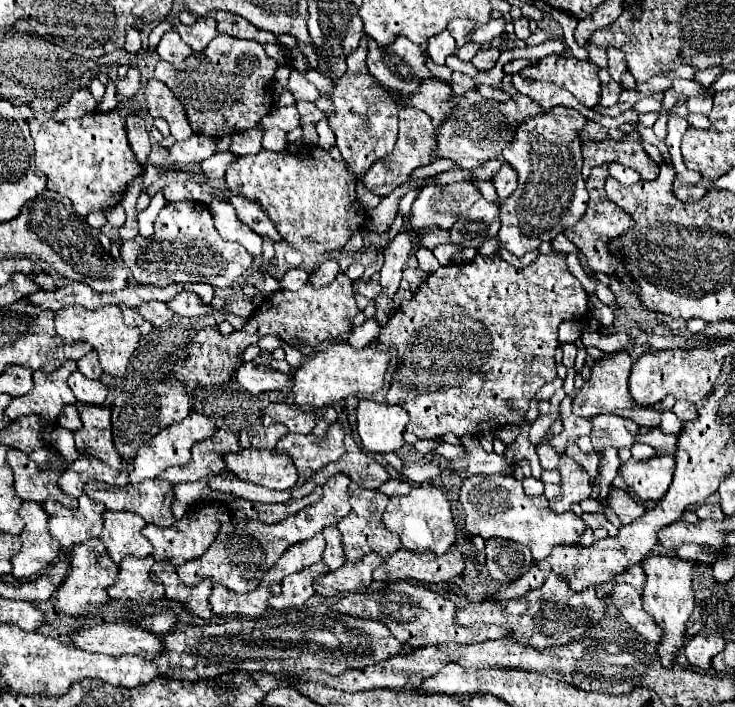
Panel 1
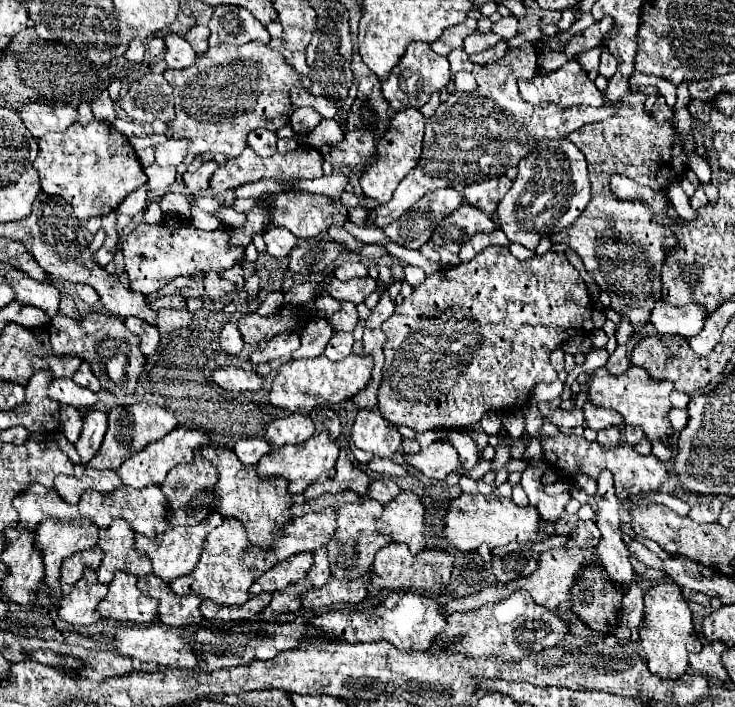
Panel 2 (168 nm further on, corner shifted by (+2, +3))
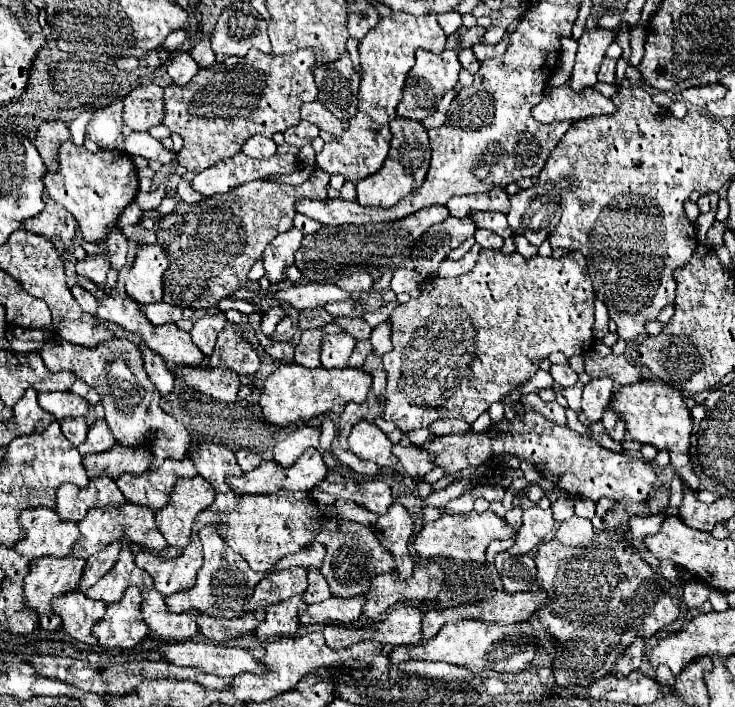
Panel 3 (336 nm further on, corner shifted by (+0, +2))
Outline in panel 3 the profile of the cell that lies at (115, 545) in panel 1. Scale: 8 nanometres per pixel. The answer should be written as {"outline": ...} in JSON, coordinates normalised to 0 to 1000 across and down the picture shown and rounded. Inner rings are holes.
{"outline":[[[166,764],[166,775],[163,786],[152,803],[152,809],[141,812],[125,832],[117,835],[117,840],[128,849],[139,849],[144,854],[152,854],[158,849],[163,849],[163,843],[169,840],[169,832],[174,832],[174,826],[180,829],[210,829],[207,815],[201,815],[201,809],[193,809],[185,798],[182,798],[182,784],[177,778],[177,764]]]}

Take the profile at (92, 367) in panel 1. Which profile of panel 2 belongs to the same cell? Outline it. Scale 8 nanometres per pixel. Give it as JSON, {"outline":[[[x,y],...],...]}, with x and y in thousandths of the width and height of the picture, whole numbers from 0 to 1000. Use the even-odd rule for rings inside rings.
{"outline":[[[112,513],[109,516],[109,522],[103,525],[103,530],[98,533],[109,547],[120,547],[122,553],[128,553],[128,556],[133,556],[136,553],[136,542],[133,542],[133,536],[128,533],[128,528],[125,528],[125,522],[122,522],[122,513]]]}

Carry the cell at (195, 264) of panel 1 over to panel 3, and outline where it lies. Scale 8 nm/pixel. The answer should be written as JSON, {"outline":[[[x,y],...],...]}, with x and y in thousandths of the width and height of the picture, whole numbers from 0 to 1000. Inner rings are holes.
{"outline":[[[190,345],[182,373],[171,390],[171,416],[190,427],[218,427],[223,385],[231,376],[231,365],[218,345]]]}

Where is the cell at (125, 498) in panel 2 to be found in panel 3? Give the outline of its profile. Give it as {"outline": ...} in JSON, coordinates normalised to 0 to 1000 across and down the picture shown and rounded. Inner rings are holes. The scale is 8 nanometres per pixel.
{"outline":[[[169,710],[161,719],[125,719],[114,730],[114,736],[106,738],[106,744],[109,744],[109,761],[98,775],[98,784],[106,789],[120,789],[163,761],[174,761],[177,767],[185,767],[207,778],[223,778],[223,772],[229,772],[229,767],[223,764],[223,758],[218,758],[218,750],[210,738],[207,719],[196,719],[180,710]]]}

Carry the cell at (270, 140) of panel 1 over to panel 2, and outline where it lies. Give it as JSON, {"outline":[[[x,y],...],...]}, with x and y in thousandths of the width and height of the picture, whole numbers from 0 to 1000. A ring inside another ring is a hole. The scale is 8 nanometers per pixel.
{"outline":[[[348,182],[337,194],[337,205],[346,211],[348,219],[356,219],[356,222],[367,222],[376,216],[376,199],[378,199],[376,188],[365,182]]]}

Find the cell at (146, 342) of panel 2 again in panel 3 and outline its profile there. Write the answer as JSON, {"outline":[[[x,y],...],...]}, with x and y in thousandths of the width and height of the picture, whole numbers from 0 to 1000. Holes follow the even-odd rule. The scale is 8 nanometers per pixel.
{"outline":[[[196,484],[190,487],[190,498],[193,498],[193,512],[196,512],[196,521],[199,521],[204,537],[210,540],[215,554],[220,560],[226,560],[237,549],[237,529],[231,523],[231,518],[218,506],[215,498],[204,495]]]}

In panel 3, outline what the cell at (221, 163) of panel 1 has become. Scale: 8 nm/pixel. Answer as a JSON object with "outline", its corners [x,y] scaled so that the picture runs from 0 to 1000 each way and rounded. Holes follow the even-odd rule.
{"outline":[[[245,255],[245,260],[242,260],[242,277],[250,283],[250,286],[272,286],[278,277],[272,274],[272,272],[267,272],[267,269],[261,269],[259,266],[261,263],[261,257],[256,257],[256,255]]]}

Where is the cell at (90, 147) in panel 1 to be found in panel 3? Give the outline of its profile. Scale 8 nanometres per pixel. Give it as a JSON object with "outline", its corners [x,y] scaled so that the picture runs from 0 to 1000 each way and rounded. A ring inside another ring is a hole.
{"outline":[[[95,198],[79,209],[79,240],[63,240],[57,260],[68,280],[101,303],[117,342],[144,339],[144,325],[161,314],[166,297],[185,280],[188,240],[180,223],[163,212],[133,212],[131,218]],[[125,283],[125,286],[120,286]],[[133,283],[133,286],[131,286]]]}

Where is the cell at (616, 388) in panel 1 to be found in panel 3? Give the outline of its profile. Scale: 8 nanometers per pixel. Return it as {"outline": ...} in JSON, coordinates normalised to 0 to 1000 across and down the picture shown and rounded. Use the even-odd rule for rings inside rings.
{"outline":[[[873,535],[863,543],[844,546],[833,554],[830,566],[833,580],[849,594],[854,614],[873,625],[873,628],[887,628],[895,636],[909,636],[912,639],[912,659],[922,668],[922,673],[941,690],[950,690],[950,676],[941,668],[939,659],[939,611],[941,611],[941,594],[939,594],[939,580],[933,577],[928,557],[917,552],[914,546],[898,540],[898,537],[882,537]]]}

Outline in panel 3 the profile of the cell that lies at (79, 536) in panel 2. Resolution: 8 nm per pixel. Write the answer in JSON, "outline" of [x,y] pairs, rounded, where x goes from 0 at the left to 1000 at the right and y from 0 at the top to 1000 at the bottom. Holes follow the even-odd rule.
{"outline":[[[60,786],[60,789],[49,789],[41,795],[41,812],[33,818],[33,851],[35,857],[46,860],[52,866],[52,877],[54,877],[54,888],[60,891],[79,891],[82,888],[82,871],[71,868],[71,846],[82,843],[82,837],[98,837],[106,835],[106,823],[112,815],[112,803],[114,803],[117,792],[114,789],[103,789],[103,786]]]}

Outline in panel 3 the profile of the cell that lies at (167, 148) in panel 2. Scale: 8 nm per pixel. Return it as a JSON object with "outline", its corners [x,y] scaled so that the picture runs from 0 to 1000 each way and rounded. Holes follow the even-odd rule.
{"outline":[[[180,187],[169,195],[169,215],[182,221],[196,221],[201,226],[212,226],[223,235],[231,235],[239,226],[239,215],[223,209],[215,198],[210,198],[201,187]]]}

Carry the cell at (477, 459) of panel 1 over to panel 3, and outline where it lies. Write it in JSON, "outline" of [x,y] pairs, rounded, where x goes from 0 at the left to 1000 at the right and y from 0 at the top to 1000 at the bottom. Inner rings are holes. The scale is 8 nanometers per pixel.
{"outline":[[[539,628],[533,639],[541,645],[547,662],[550,662],[561,676],[577,676],[577,673],[590,662],[593,645],[590,645],[588,639],[580,639],[580,636],[569,634],[569,631],[555,631],[555,634],[550,634],[550,631]]]}

